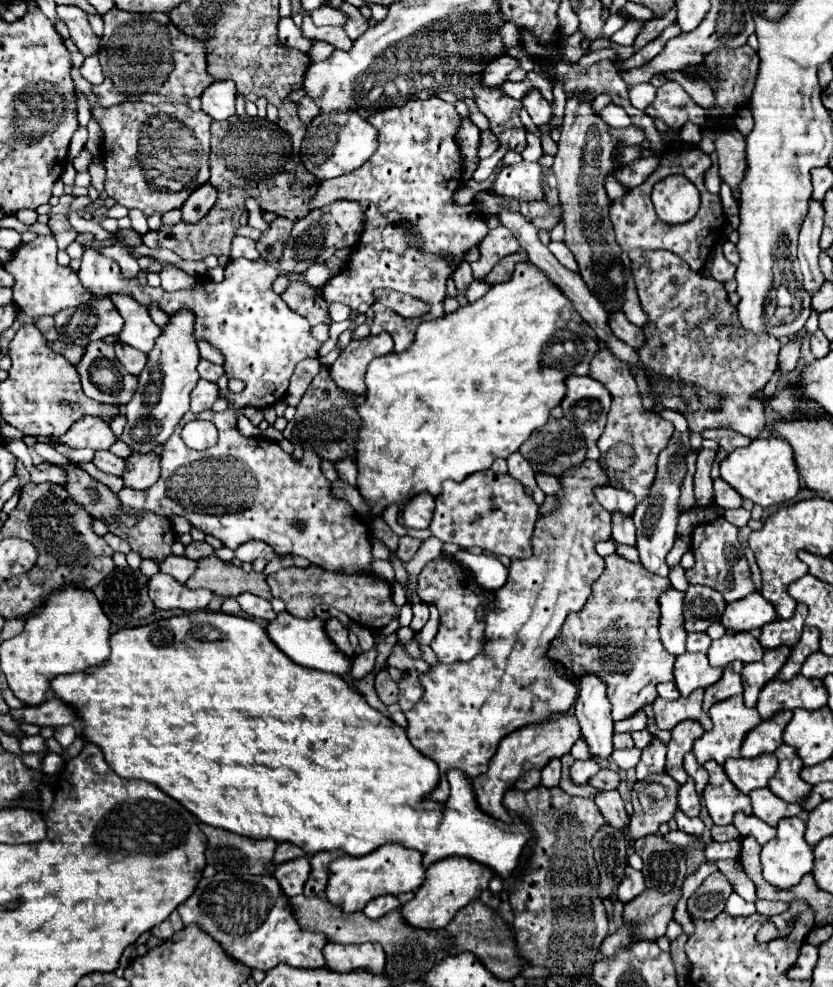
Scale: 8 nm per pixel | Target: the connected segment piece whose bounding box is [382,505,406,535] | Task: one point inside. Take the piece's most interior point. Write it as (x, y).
(390, 514)

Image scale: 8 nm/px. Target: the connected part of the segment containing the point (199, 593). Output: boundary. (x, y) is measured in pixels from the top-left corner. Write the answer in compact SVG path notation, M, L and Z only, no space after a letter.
M156 573L148 581L148 595L156 609L200 611L216 597L208 589L188 589L166 573Z

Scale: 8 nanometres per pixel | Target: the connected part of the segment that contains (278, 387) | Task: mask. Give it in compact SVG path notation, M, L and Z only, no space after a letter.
M96 247L94 249L86 249L82 255L82 265L78 271L80 281L84 283L84 287L94 295L94 297L108 297L112 295L112 291L120 291L120 295L132 295L138 303L142 305L158 305L166 315L174 315L178 309L188 307L194 317L194 339L196 341L208 341L212 347L216 347L224 357L226 357L226 375L232 379L240 379L246 383L246 389L242 391L242 401L230 401L236 407L268 407L274 405L276 401L280 401L288 389L288 381L290 375L294 373L294 367L308 357L318 357L316 351L320 347L320 341L316 341L310 335L310 325L304 317L296 315L294 311L288 309L288 305L282 301L280 295L276 295L272 291L272 283L278 277L278 269L264 263L262 259L258 261L248 261L248 259L236 259L230 261L224 269L224 281L222 283L214 283L208 277L196 277L196 283L192 289L182 289L182 291L164 291L162 287L150 287L138 285L138 279L124 279L120 275L120 267L114 259L102 255Z

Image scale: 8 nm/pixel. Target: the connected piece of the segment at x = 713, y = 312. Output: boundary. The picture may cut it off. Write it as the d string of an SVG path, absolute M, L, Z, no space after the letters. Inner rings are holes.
M634 249L630 251L630 261L632 261L632 273L636 279L640 303L648 313L648 323L644 325L646 345L638 349L638 355L644 361L644 365L650 367L656 375L664 375L664 377L670 375L674 381L684 385L682 397L678 399L676 393L658 385L656 394L662 397L662 405L680 411L688 419L688 427L692 433L702 433L704 429L726 428L734 429L750 439L760 437L766 425L766 415L762 403L752 395L764 389L764 385L770 381L772 373L776 371L778 353L780 353L778 339L770 335L752 335L750 331L744 331L736 317L736 307L728 303L728 293L724 285L718 283L716 279L706 279L700 273L694 273L688 267L688 263L684 263L674 253ZM694 385L706 387L708 391L718 391L724 397L722 407L718 411L708 411L704 405L700 405L696 395L692 393Z

